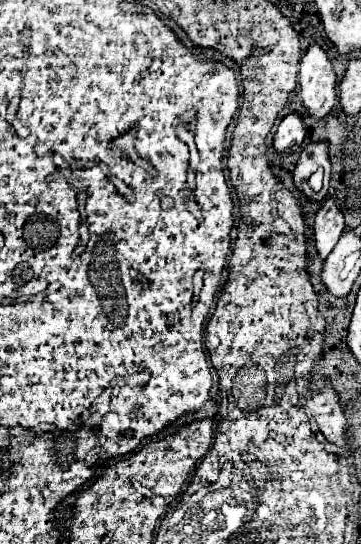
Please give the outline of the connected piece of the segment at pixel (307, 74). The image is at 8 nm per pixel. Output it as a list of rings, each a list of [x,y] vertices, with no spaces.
[[[311,43],[299,63],[299,85],[301,101],[307,115],[315,121],[323,119],[335,107],[335,71],[325,51]]]

